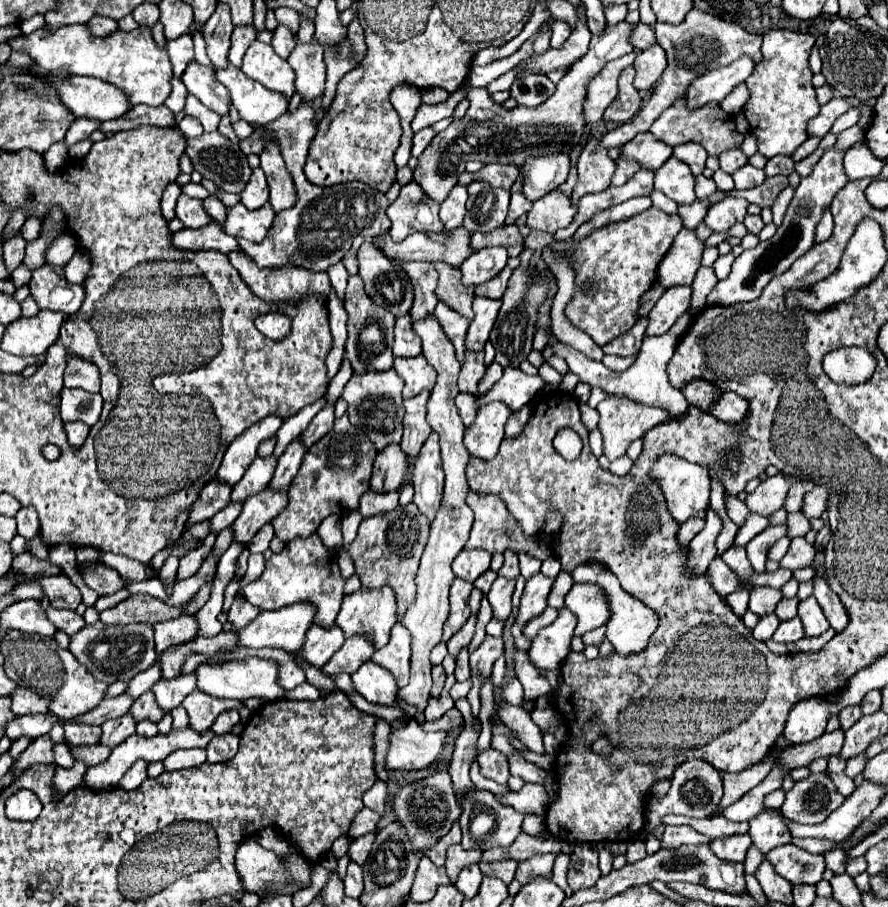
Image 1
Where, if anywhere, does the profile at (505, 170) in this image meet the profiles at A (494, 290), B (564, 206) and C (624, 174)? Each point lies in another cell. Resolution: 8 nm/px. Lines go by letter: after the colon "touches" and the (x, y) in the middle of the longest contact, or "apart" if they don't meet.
A: apart
B: apart
C: apart

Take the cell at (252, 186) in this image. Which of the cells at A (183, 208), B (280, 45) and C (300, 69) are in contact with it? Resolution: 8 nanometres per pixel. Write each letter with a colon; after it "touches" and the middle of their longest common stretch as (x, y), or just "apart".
A: apart
B: apart
C: apart

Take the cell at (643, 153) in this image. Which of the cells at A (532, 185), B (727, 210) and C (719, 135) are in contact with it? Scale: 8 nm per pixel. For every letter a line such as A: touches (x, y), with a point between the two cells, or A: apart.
A: apart
B: apart
C: touches (659, 140)

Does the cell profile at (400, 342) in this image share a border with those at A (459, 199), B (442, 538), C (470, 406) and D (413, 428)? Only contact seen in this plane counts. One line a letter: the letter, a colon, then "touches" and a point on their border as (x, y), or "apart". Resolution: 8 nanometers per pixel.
A: apart
B: touches (418, 336)
C: apart
D: apart

